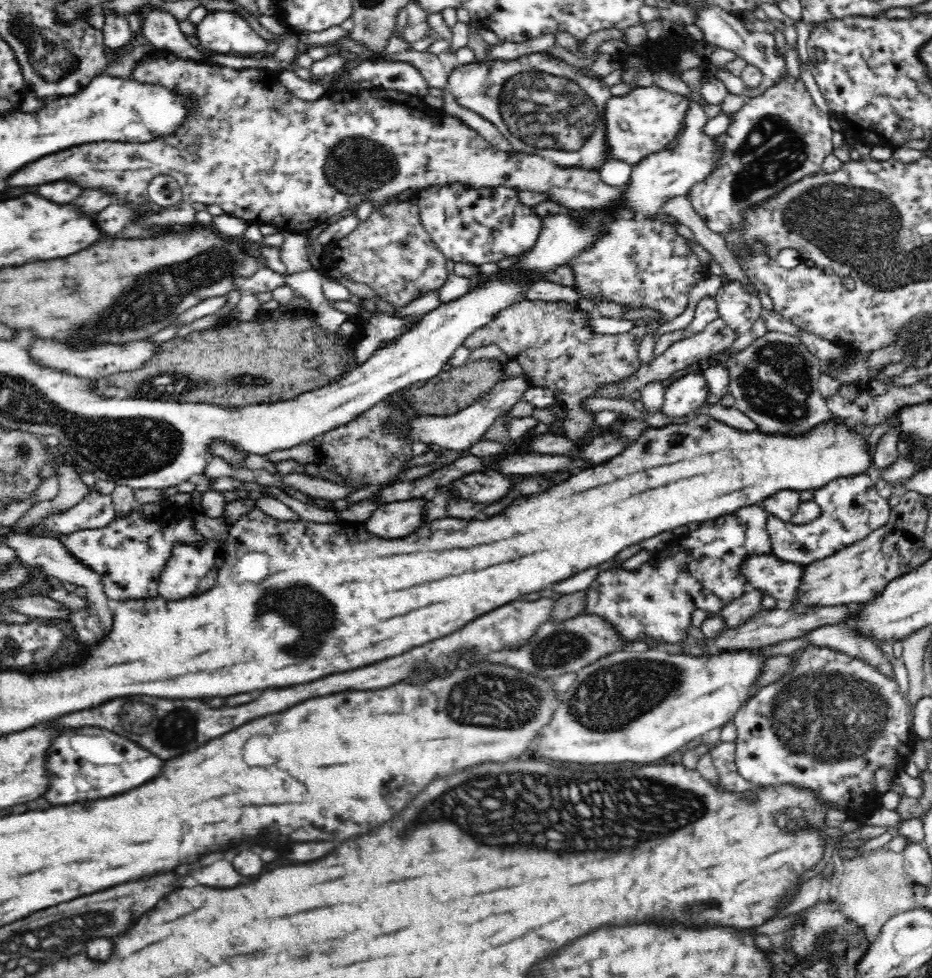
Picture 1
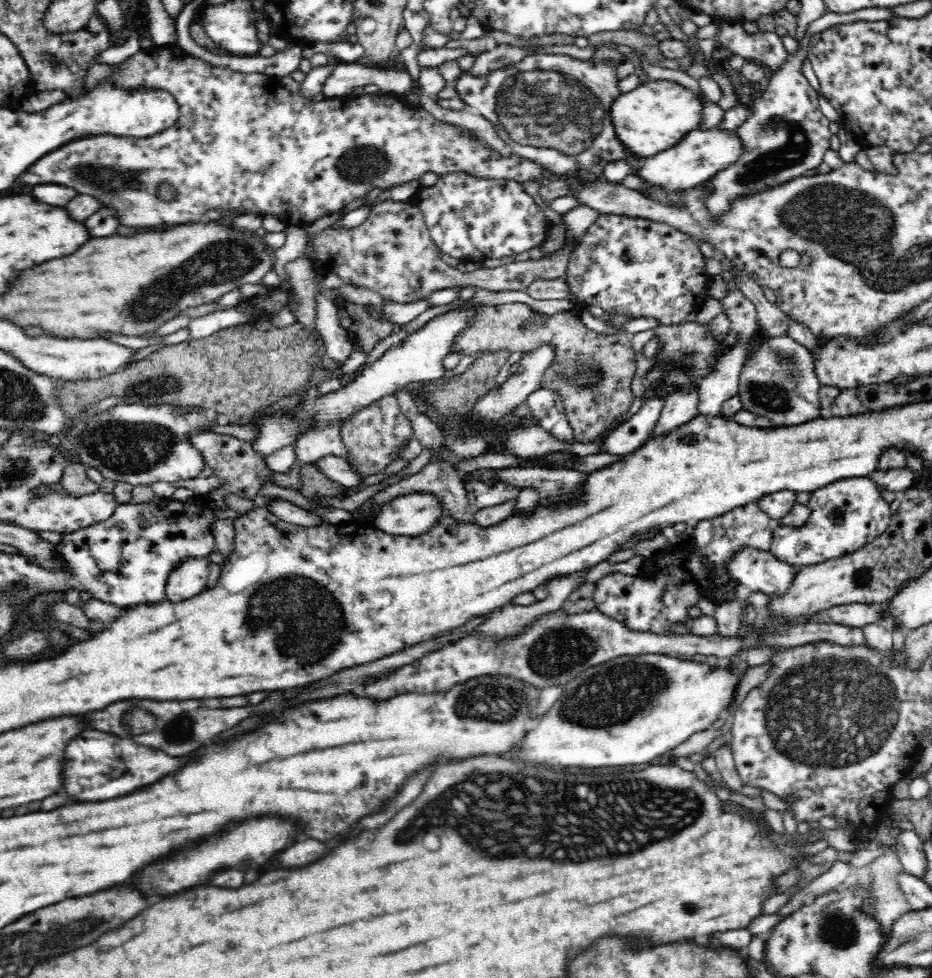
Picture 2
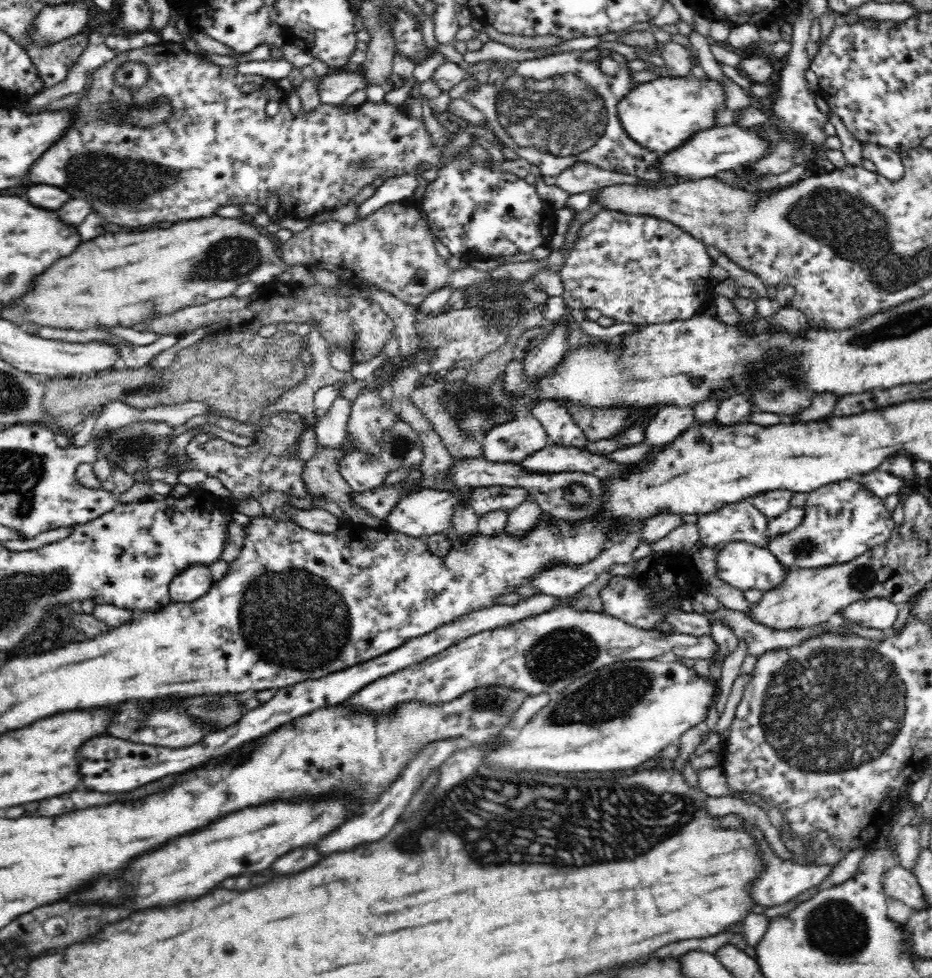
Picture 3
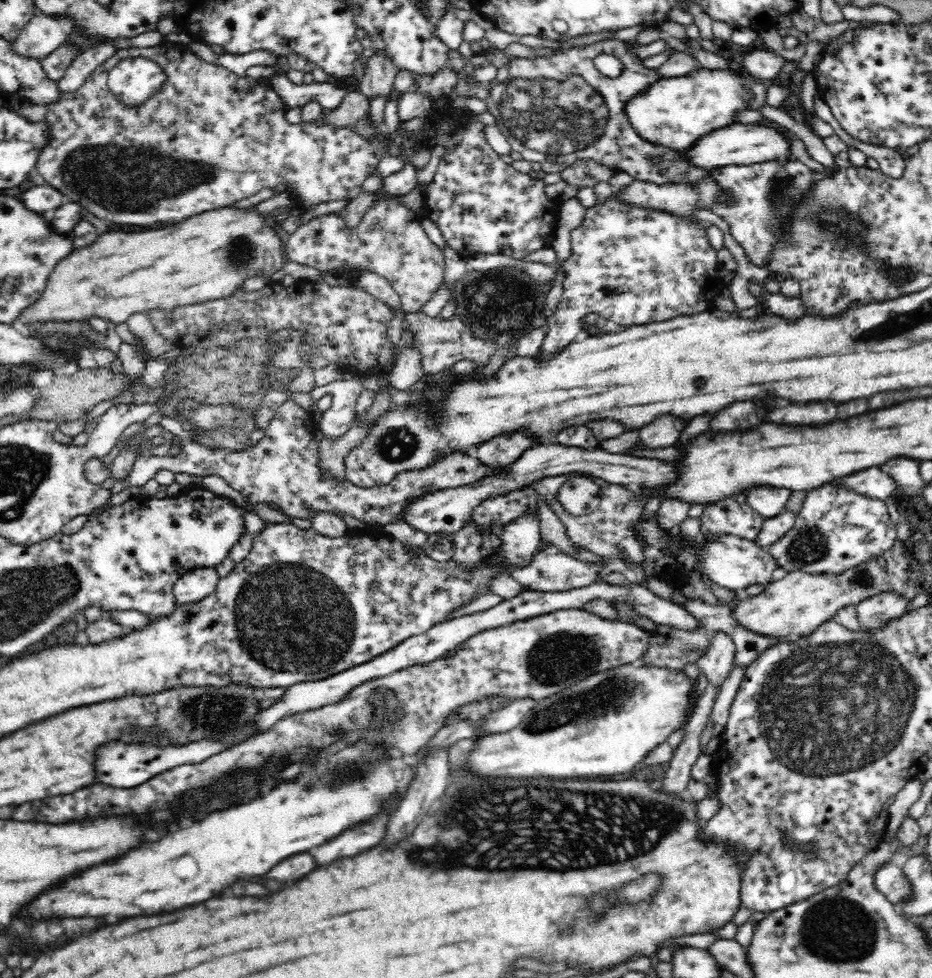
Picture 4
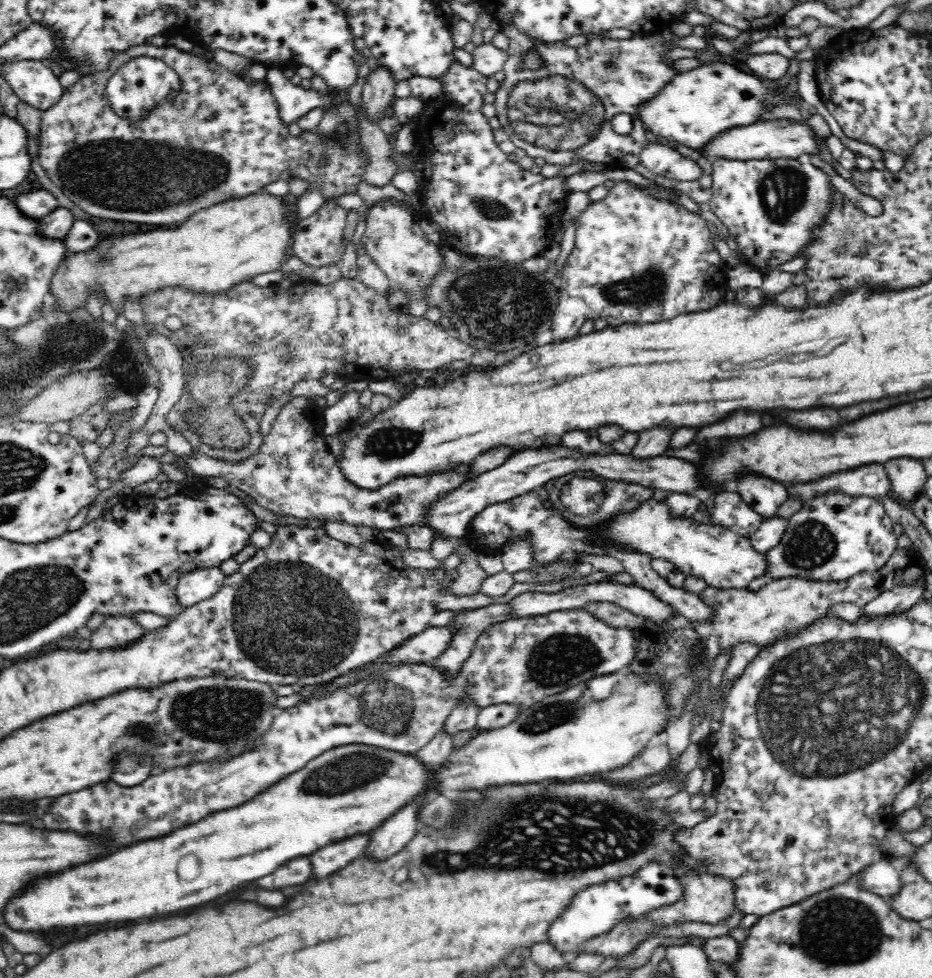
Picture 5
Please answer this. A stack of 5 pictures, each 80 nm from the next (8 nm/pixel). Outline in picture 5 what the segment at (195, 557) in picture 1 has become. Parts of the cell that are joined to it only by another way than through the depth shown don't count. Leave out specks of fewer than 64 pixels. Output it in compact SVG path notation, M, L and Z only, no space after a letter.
M219 566L187 572L181 576L175 588L178 604L188 607L210 598L218 592L225 577Z

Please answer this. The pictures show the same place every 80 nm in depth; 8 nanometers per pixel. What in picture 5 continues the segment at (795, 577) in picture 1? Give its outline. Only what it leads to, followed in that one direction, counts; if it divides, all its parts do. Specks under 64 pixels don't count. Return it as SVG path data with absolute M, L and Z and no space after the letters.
M654 499L643 502L632 514L616 516L614 520L601 530L599 536L605 540L611 540L619 544L620 548L631 548L649 554L651 558L665 558L674 564L685 575L693 574L705 580L710 587L719 589L746 589L755 578L768 574L768 563L764 552L758 552L752 546L748 537L740 536L722 526L710 525L710 523L696 523L692 518L674 518L668 511L666 503L658 503Z

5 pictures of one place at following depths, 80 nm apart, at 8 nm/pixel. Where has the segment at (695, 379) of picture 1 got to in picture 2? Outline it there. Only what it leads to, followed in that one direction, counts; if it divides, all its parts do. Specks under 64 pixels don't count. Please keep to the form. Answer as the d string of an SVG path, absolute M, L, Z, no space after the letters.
M698 384L688 385L686 386L688 390L684 390L684 392L678 390L678 392L672 392L664 398L662 414L653 428L653 432L657 432L657 434L668 432L674 426L682 426L688 420L692 420L699 413L697 386Z

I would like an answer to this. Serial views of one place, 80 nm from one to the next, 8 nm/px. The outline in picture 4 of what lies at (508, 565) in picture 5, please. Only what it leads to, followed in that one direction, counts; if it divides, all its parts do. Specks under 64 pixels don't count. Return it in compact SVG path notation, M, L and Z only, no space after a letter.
M525 512L506 524L501 535L501 553L505 562L513 566L527 567L543 542L540 537L540 518L536 512Z

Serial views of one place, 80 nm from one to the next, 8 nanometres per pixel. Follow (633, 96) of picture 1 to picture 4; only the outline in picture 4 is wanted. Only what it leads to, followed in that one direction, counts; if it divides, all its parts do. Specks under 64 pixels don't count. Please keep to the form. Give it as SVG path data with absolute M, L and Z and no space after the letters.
M702 69L686 76L658 78L626 102L626 120L642 139L677 151L690 148L700 136L734 123L734 112L748 108L750 94L739 73Z

